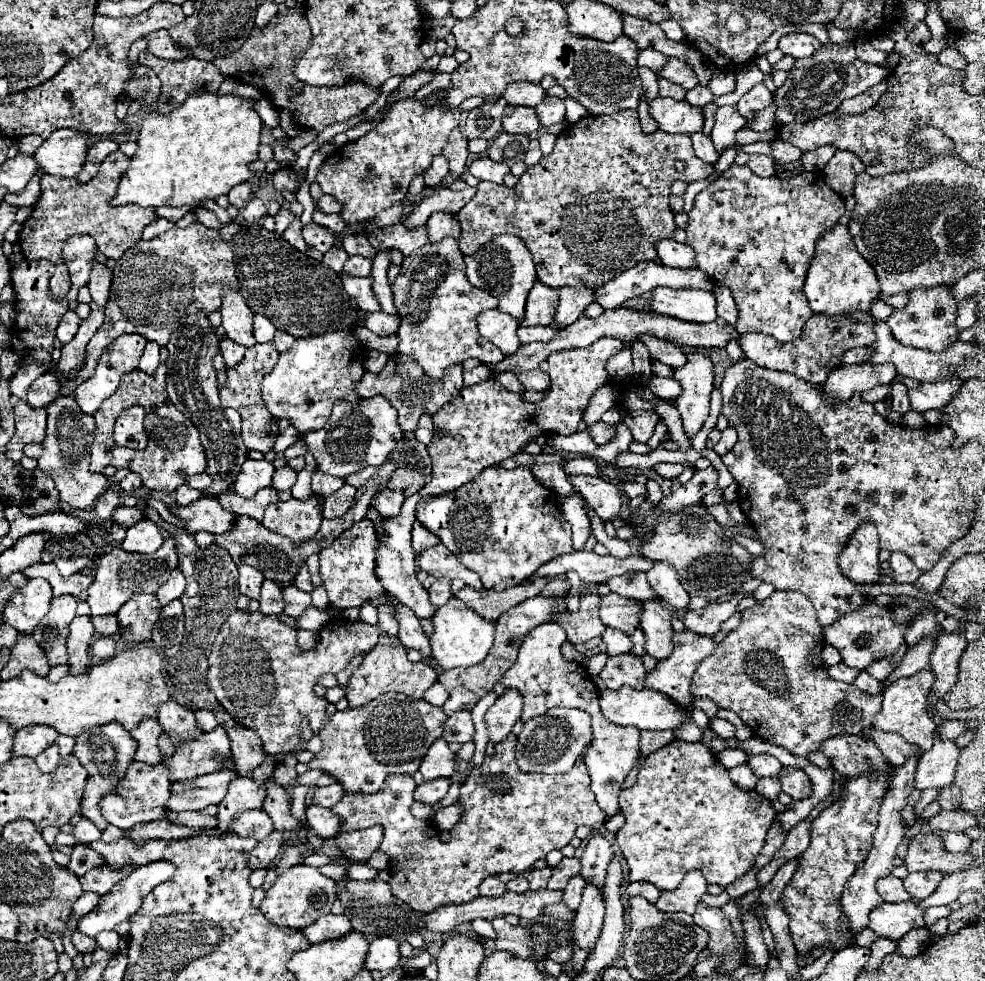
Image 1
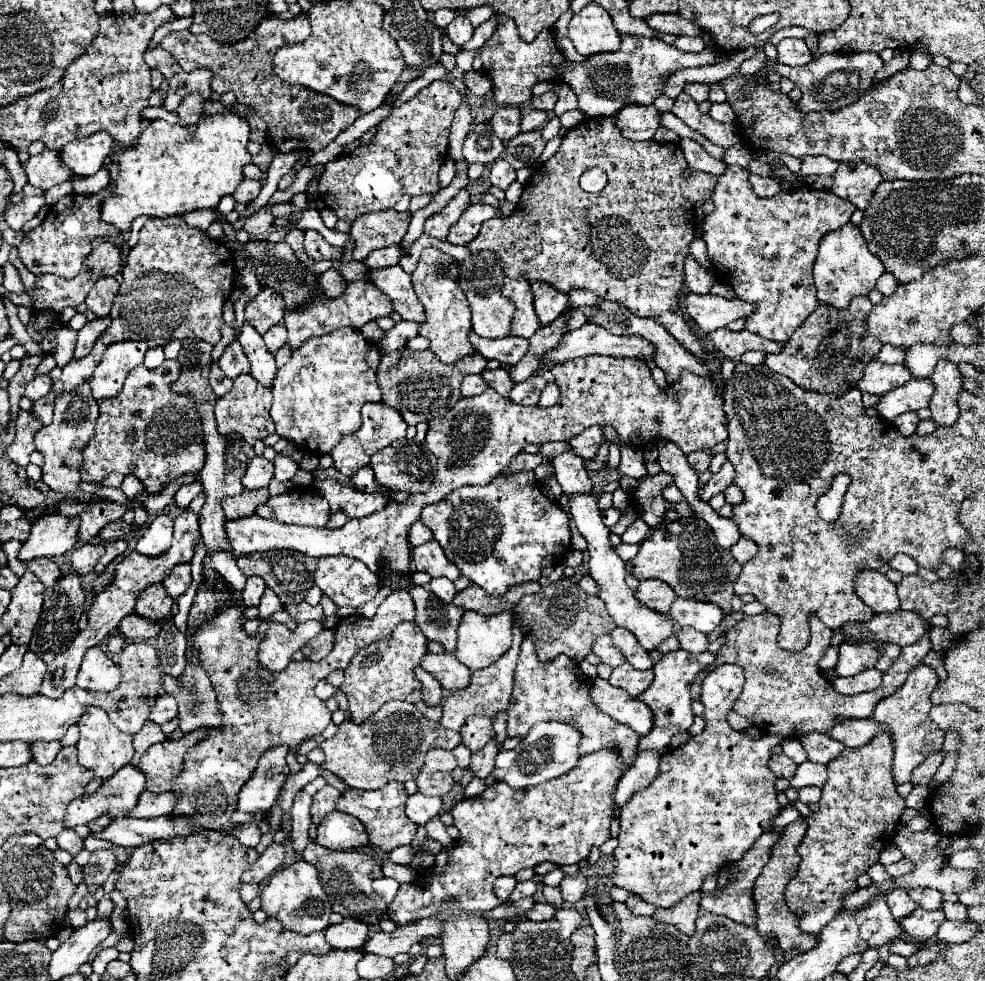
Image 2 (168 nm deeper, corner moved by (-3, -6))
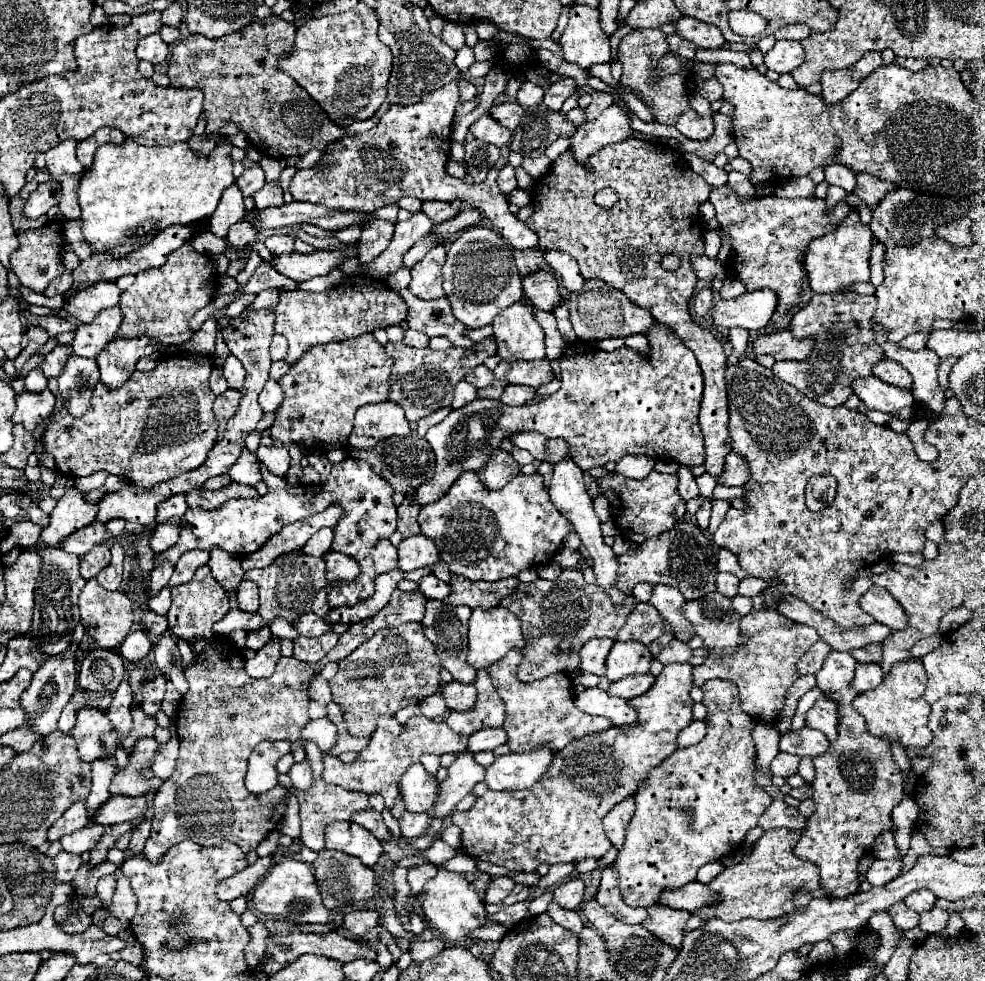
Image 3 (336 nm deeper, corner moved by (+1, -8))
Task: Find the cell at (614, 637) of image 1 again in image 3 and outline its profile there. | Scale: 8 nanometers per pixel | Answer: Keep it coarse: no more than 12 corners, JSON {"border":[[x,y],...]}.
{"border":[[592,638],[580,650],[580,670],[604,676],[610,638]]}

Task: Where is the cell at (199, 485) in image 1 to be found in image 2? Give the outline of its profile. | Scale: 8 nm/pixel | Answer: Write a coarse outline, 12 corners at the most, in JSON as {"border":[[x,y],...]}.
{"border":[[200,480],[182,484],[174,500],[186,508],[200,490]]}

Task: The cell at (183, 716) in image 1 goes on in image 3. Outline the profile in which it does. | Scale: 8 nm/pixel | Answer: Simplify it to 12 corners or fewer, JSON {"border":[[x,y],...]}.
{"border":[[156,674],[142,688],[146,714],[160,710],[166,676]]}

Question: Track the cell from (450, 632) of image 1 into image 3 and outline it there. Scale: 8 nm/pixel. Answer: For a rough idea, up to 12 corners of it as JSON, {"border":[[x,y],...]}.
{"border":[[502,606],[474,608],[468,662],[474,668],[524,648],[520,620]]}

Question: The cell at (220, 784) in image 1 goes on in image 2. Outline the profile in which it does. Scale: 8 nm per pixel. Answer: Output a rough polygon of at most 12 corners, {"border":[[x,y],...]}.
{"border":[[144,792],[134,818],[164,816],[178,802],[176,792]]}

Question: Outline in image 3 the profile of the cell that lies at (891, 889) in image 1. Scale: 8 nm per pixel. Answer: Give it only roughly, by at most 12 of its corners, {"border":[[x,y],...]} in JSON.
{"border":[[896,902],[890,912],[902,930],[918,926],[918,914],[904,902]]}

